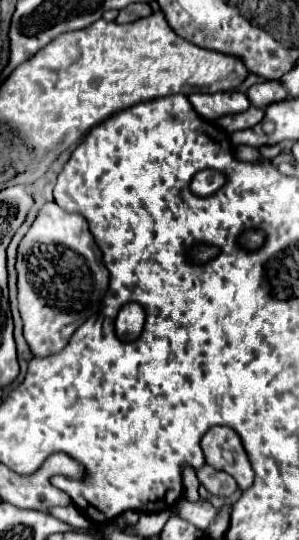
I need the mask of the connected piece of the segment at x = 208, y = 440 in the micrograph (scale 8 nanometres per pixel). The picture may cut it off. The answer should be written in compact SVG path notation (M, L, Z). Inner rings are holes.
M213 426L203 436L201 448L205 452L205 462L217 470L231 474L237 480L239 490L247 490L253 484L253 470L247 452L233 428Z

